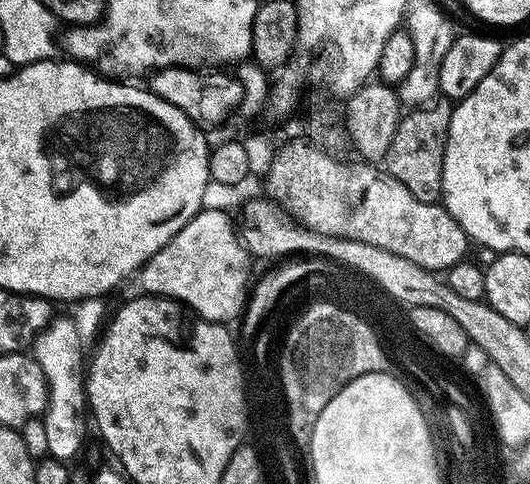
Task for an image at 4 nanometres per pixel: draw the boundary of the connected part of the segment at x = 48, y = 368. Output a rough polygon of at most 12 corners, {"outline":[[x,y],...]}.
{"outline":[[53,318],[32,353],[48,387],[51,458],[70,460],[88,427],[84,344]]}

